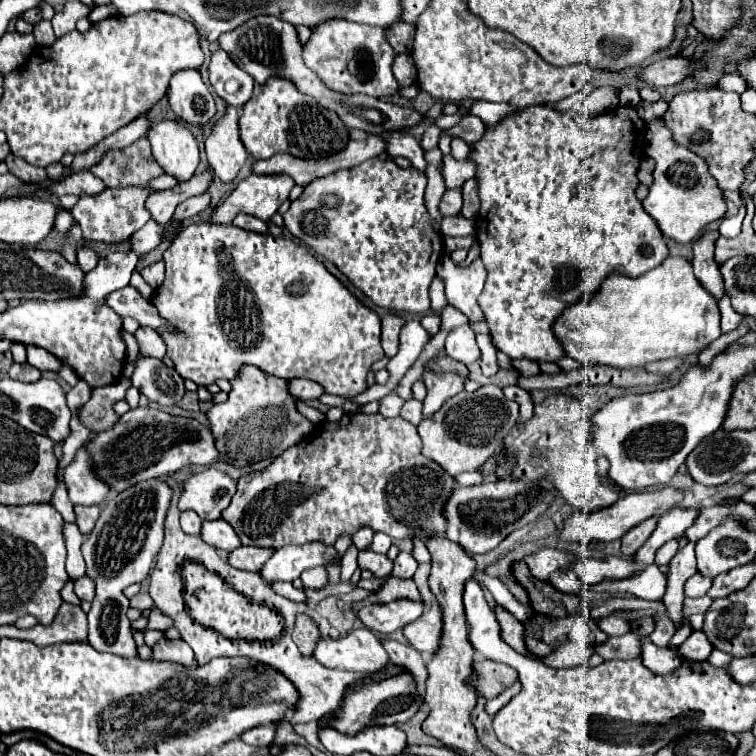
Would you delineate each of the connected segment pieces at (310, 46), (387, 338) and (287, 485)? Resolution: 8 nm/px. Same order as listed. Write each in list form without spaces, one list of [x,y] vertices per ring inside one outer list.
[[[330,20],[316,26],[304,46],[306,66],[312,68],[328,88],[342,94],[366,94],[372,98],[386,98],[398,90],[398,82],[392,74],[394,56],[396,52],[386,42],[384,28],[346,20]]]
[[[390,312],[382,318],[382,348],[388,358],[392,358],[398,352],[398,346],[400,346],[398,336],[402,326],[404,326],[404,318],[400,314]]]
[[[344,414],[340,422],[322,422],[316,426],[316,432],[312,432],[308,438],[304,438],[304,442],[298,442],[296,446],[290,446],[288,450],[284,450],[284,454],[280,454],[270,466],[258,472],[252,472],[238,478],[238,490],[230,502],[230,506],[224,510],[222,518],[234,528],[234,532],[238,534],[240,542],[246,546],[262,546],[262,548],[282,548],[286,544],[308,544],[308,542],[324,542],[326,546],[332,546],[340,536],[352,536],[356,530],[368,526],[374,532],[384,532],[390,538],[396,540],[404,540],[404,538],[420,538],[422,542],[426,542],[426,538],[432,536],[440,536],[444,534],[446,526],[444,526],[444,502],[448,502],[448,494],[452,494],[456,480],[442,470],[442,466],[438,466],[436,462],[428,460],[426,456],[422,456],[420,452],[420,436],[416,432],[416,426],[412,426],[410,422],[406,422],[404,418],[384,418],[380,414]]]

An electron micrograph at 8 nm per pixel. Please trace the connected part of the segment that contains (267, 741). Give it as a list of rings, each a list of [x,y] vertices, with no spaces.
[[[258,726],[246,731],[240,738],[252,746],[271,746],[275,736],[275,726]]]

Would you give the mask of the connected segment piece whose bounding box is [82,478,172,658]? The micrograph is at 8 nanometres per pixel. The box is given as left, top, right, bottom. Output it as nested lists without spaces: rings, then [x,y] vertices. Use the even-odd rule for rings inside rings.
[[[160,480],[140,482],[120,494],[108,498],[96,528],[82,542],[86,560],[86,576],[96,582],[96,596],[88,612],[88,644],[100,652],[136,658],[136,642],[132,638],[128,612],[128,598],[122,590],[134,582],[142,582],[160,552],[164,538],[164,516],[170,504],[172,490]]]

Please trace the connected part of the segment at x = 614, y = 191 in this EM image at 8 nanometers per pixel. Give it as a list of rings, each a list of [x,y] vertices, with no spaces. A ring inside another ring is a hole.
[[[528,106],[516,114],[510,114],[502,118],[496,126],[486,128],[484,136],[470,144],[470,154],[468,160],[476,164],[476,182],[478,182],[478,198],[482,202],[482,208],[476,216],[476,238],[480,244],[480,258],[484,262],[484,268],[488,272],[484,290],[478,298],[478,304],[482,312],[486,314],[486,324],[490,328],[490,334],[504,354],[508,354],[512,360],[514,358],[528,358],[536,362],[556,362],[558,358],[564,356],[564,350],[560,348],[560,342],[552,334],[552,324],[554,320],[562,314],[564,308],[572,306],[580,298],[586,298],[594,294],[602,280],[606,280],[614,272],[622,272],[628,276],[640,276],[652,268],[656,268],[664,258],[668,258],[668,246],[666,240],[656,226],[656,222],[646,214],[642,204],[636,198],[636,188],[638,188],[638,166],[644,158],[644,130],[640,126],[644,122],[638,116],[638,110],[634,106],[618,106],[610,112],[604,112],[600,116],[588,116],[588,112],[576,112],[576,110],[566,110],[560,112],[552,106]]]

